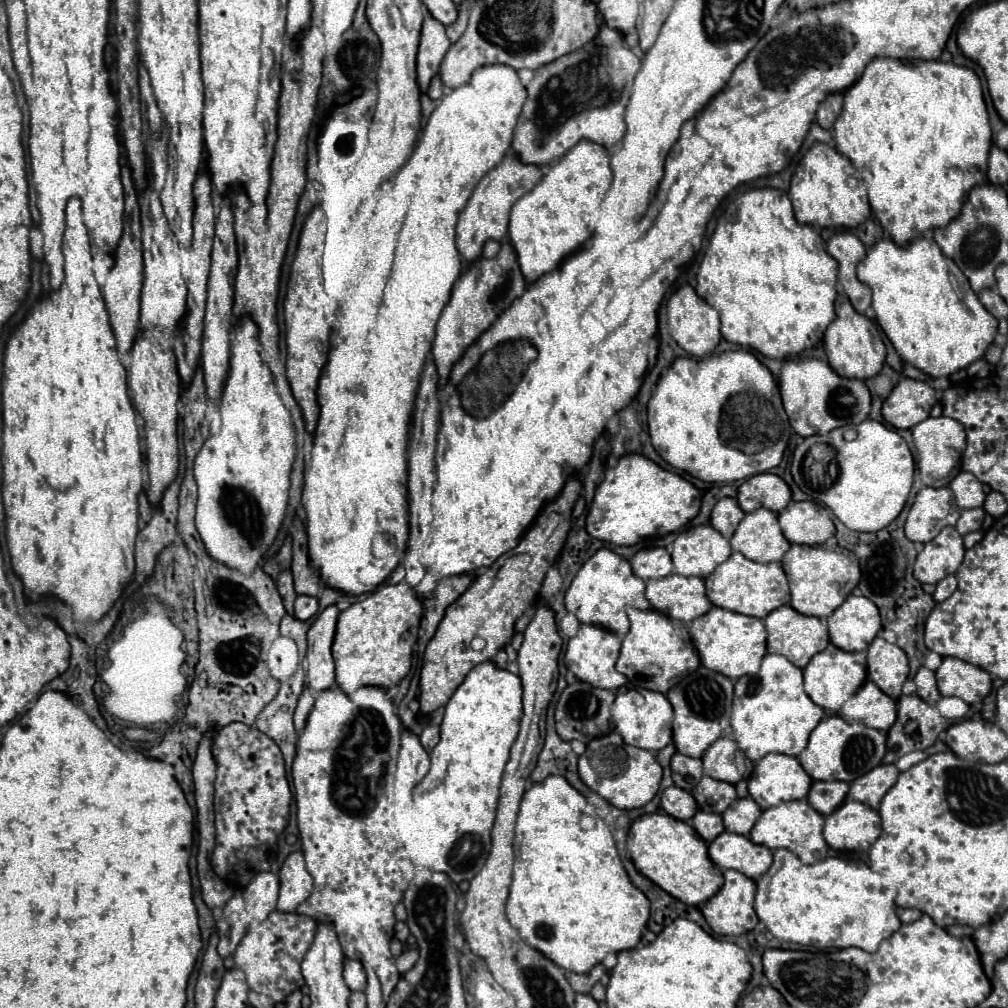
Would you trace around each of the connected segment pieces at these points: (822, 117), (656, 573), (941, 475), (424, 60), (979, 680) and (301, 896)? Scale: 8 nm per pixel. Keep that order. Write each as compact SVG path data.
M830 95L824 103L820 103L818 111L816 111L816 123L822 127L822 129L832 129L836 117L840 115L842 111L842 95Z
M664 547L642 549L632 557L630 563L634 573L644 581L662 579L672 573L672 557Z
M928 417L926 421L918 423L912 427L912 436L914 439L913 455L916 461L917 469L920 469L920 477L924 486L934 486L938 479L946 479L950 471L956 467L960 461L964 447L966 447L966 431L960 421L950 419L950 417Z
M426 15L422 33L420 33L418 57L416 57L416 75L418 75L418 87L422 93L428 91L432 77L438 75L438 67L448 47L450 47L450 41L444 33L444 25L438 23L434 17Z
M944 657L936 671L936 679L940 695L960 697L968 705L982 701L992 689L990 673L956 657Z
M294 851L286 857L284 865L280 867L280 897L278 897L278 911L294 911L296 905L312 895L314 881L304 865L304 855Z

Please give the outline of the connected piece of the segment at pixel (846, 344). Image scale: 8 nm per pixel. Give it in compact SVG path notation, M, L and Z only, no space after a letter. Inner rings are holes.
M840 293L836 297L836 319L828 325L828 329L824 333L824 351L826 351L830 367L838 375L864 381L868 377L874 377L882 369L884 359L886 359L886 349L882 343L874 343L870 325L872 325L872 321L868 317L864 317L862 313L858 313L844 293Z

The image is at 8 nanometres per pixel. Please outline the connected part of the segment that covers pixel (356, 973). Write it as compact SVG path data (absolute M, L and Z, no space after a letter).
M344 959L344 981L346 981L346 985L352 991L364 989L364 985L366 985L366 973L364 973L364 967L362 967L360 961Z

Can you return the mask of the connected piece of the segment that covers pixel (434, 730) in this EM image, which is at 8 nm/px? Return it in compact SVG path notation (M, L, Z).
M430 723L430 725L422 731L420 741L422 741L422 747L430 753L430 749L434 749L434 747L436 747L436 743L440 741L440 727L438 727L438 725L434 725L434 723Z

